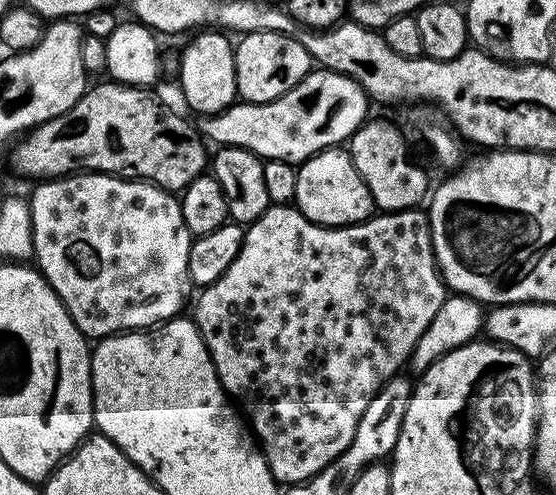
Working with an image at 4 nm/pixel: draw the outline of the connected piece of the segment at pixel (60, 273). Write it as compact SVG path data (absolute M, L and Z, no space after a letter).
M88 170L82 171L80 174L70 174L60 178L45 178L40 181L41 184L33 192L33 197L28 197L29 205L29 217L33 222L33 255L32 259L35 261L36 267L39 269L42 276L45 277L45 281L51 286L51 290L55 290L55 294L63 302L63 306L71 314L71 318L75 322L75 326L82 332L87 338L100 338L102 336L111 336L118 332L131 332L134 330L148 330L154 326L160 325L162 322L174 319L178 315L177 312L185 304L185 299L189 296L189 288L191 289L191 281L189 279L189 271L187 270L187 258L191 254L191 246L194 242L194 235L189 231L187 222L183 216L183 210L181 209L181 201L174 193L166 191L158 184L151 184L148 180L139 180L136 178L122 178L120 176L106 176L104 172L91 172Z

